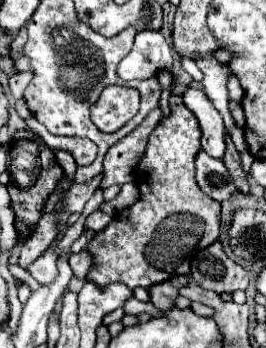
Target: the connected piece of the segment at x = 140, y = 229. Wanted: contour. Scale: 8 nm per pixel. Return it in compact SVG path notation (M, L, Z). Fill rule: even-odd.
M170 102L170 114L162 116L149 136L137 166L141 174L138 178L140 200L116 214L116 218L98 232L88 246L88 252L94 256L88 280L98 286L124 282L128 288L150 288L172 276L188 274L192 254L218 240L220 202L202 194L194 178L194 158L200 150L200 126L196 116L184 104Z

